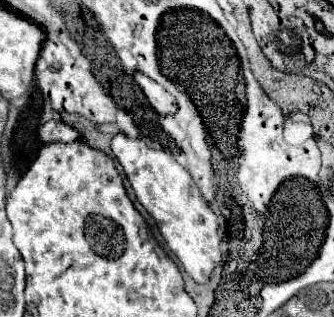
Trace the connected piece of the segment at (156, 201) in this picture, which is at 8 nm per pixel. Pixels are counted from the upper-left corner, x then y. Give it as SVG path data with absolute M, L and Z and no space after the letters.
M115 135L111 139L111 151L121 163L137 201L153 215L159 225L163 239L167 241L169 249L177 255L183 263L185 271L197 281L205 283L221 259L219 253L219 235L217 223L209 201L203 197L201 189L195 185L187 169L183 169L173 155L165 153L163 149L149 147L143 139L129 139L125 135Z

